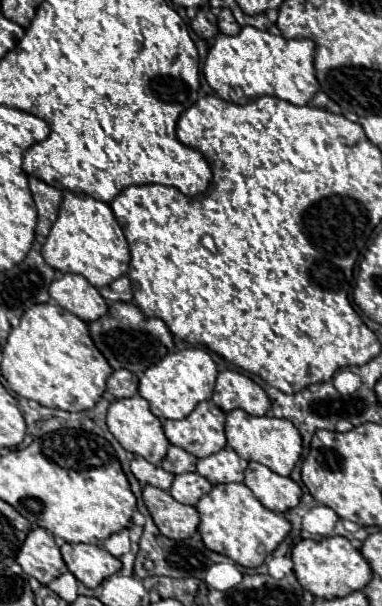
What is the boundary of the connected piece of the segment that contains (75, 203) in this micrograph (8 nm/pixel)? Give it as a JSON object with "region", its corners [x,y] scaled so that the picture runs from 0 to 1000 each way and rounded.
{"region":[[[162,315],[162,338],[152,345],[152,361],[141,365],[120,401],[110,404],[115,431],[162,447],[220,454],[246,474],[272,474],[335,447],[340,414],[325,384],[283,335],[251,332],[236,322]]]}

